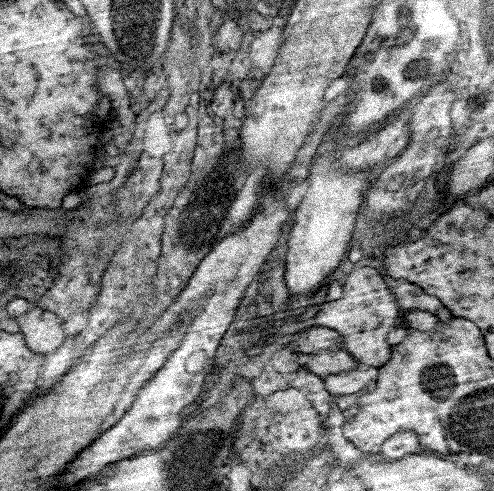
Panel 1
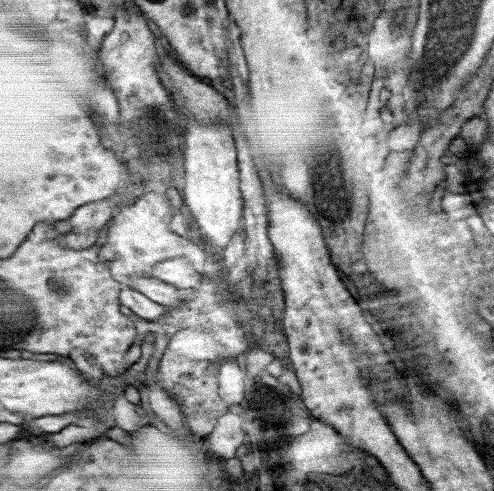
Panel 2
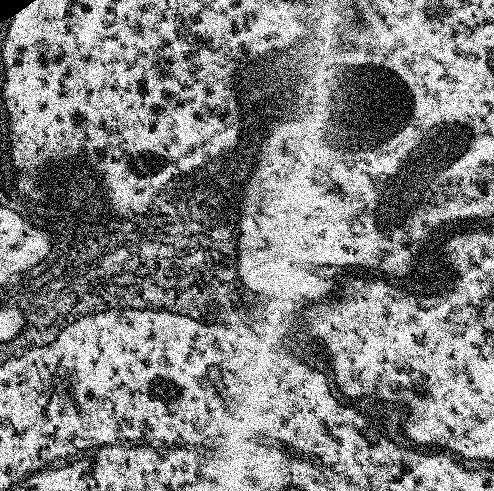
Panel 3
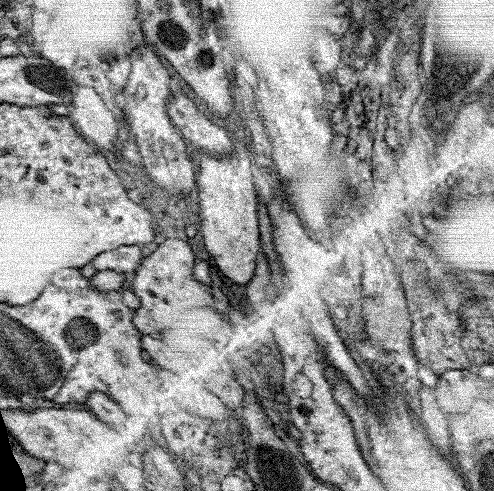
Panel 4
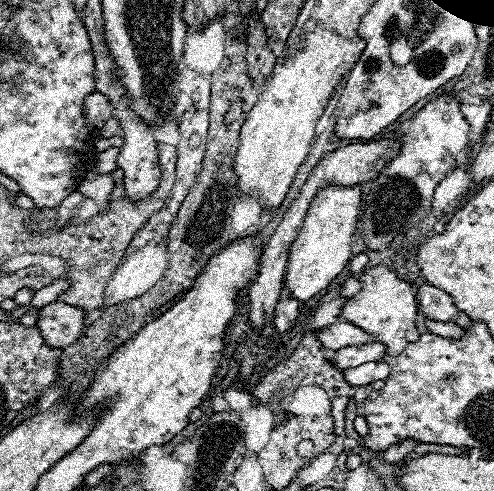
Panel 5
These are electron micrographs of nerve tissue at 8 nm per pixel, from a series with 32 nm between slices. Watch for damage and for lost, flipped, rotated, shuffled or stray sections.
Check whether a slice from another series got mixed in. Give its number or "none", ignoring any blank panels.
3

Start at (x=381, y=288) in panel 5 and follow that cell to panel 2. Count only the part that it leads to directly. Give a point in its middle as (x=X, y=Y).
(x=139, y=235)

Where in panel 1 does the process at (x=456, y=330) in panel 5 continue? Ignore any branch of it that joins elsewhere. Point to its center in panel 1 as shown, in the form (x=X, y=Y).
(x=416, y=319)

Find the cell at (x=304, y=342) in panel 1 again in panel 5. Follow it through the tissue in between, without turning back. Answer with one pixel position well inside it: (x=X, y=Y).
(x=340, y=335)

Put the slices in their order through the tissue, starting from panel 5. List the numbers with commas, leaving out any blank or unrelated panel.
5, 2, 4, 1

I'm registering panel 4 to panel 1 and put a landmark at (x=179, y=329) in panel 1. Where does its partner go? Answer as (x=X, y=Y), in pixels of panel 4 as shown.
(x=325, y=358)

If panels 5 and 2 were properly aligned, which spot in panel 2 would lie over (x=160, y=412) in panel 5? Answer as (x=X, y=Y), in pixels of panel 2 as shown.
(x=330, y=392)

